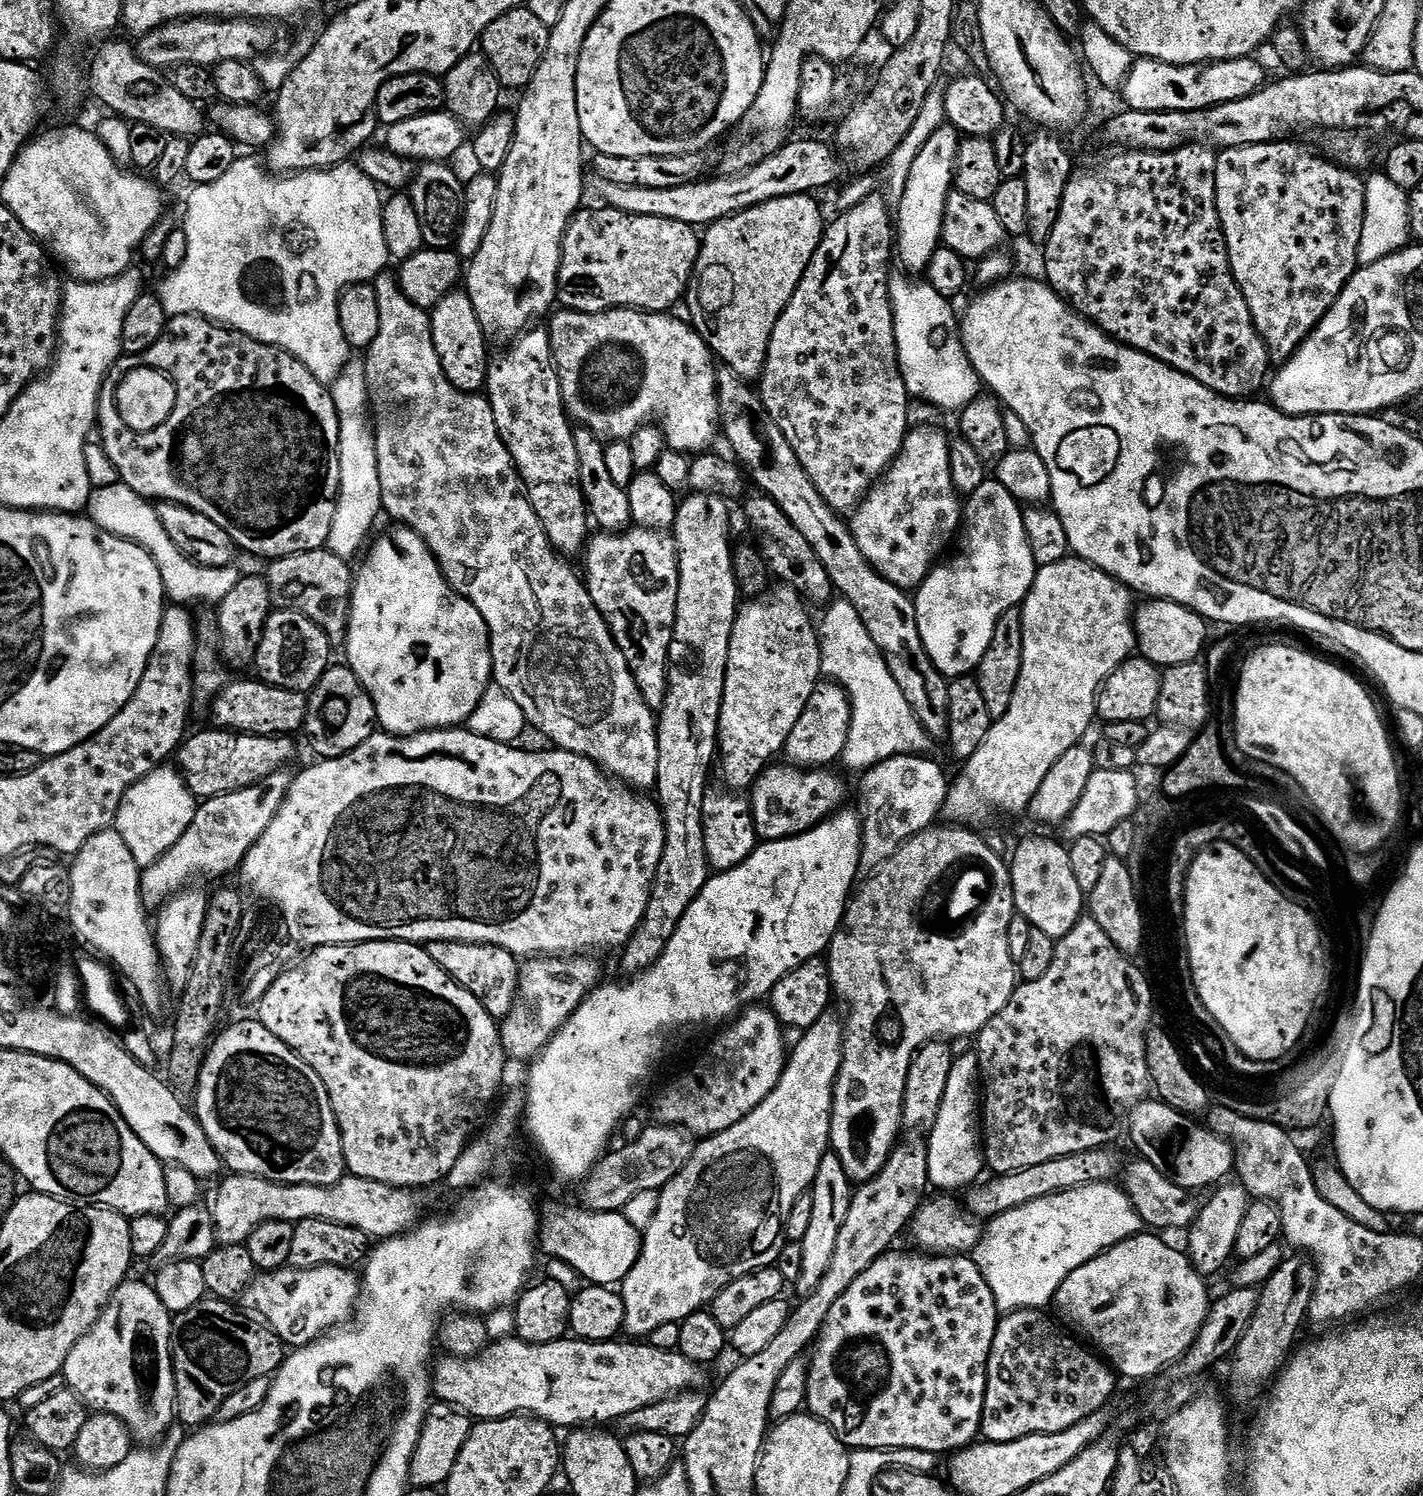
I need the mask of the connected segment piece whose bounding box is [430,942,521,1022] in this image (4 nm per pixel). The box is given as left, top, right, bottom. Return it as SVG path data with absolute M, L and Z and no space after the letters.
M436 942L430 951L434 959L452 975L474 998L482 1002L482 1006L492 1015L493 1020L500 1022L506 1018L506 1010L510 1007L510 998L516 998L518 989L514 982L520 982L521 965L517 957L504 948L493 948L485 944L461 944L459 942Z

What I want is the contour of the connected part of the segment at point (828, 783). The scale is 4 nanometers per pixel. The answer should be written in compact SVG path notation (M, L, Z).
M792 766L776 767L765 768L750 792L756 834L761 841L787 840L790 836L808 832L843 805L840 803L844 800L844 784L828 773L831 771L811 772Z

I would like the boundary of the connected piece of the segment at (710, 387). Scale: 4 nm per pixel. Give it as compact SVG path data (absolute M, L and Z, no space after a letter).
M567 310L557 311L557 316L551 317L552 328L550 327L550 335L552 338L552 353L556 358L556 368L560 372L560 385L562 386L562 394L564 395L564 406L568 410L568 415L573 421L579 422L583 427L589 428L595 432L597 436L605 441L628 440L640 428L643 428L648 416L651 412L656 412L661 408L664 416L668 419L666 423L666 439L667 447L673 452L683 452L685 454L700 454L705 451L704 448L716 436L716 428L718 432L718 417L720 415L720 397L717 387L717 365L711 364L714 360L714 353L702 337L696 333L696 329L691 323L675 320L672 314L662 312L646 312L637 310L632 316L624 316L624 322L616 324L616 342L628 342L632 346L636 346L644 356L646 356L646 364L648 364L648 374L642 374L638 368L634 368L634 362L628 362L628 366L618 366L618 368L610 368L606 372L602 372L602 376L598 376L598 380L580 380L580 388L586 386L586 394L616 394L616 402L612 402L612 406L616 406L618 410L614 410L612 414L598 414L604 410L596 410L594 406L588 406L584 402L576 402L576 398L572 394L576 394L576 386L574 386L574 378L576 372L580 370L582 362L588 358L588 354L602 342L610 342L612 340L612 330L604 330L604 312L569 312Z

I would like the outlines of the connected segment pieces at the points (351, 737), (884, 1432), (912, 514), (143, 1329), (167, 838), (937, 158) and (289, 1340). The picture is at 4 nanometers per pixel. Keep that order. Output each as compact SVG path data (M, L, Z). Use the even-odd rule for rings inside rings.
M336 666L329 667L308 696L308 713L304 719L302 729L303 735L308 735L308 744L317 752L317 757L320 760L336 760L340 756L350 754L358 746L362 746L362 742L370 739L377 731L377 728L376 707L371 696L361 686L360 679L347 666L341 666L341 668L336 668Z
M885 1254L879 1256L878 1259L865 1270L863 1274L854 1282L854 1286L850 1286L850 1290L846 1290L846 1294L842 1294L842 1298L838 1298L838 1302L834 1302L834 1306L830 1310L830 1314L824 1323L824 1331L818 1337L818 1343L815 1345L814 1358L811 1357L810 1367L808 1369L808 1398L806 1401L806 1408L811 1415L815 1416L817 1420L821 1420L824 1424L828 1424L836 1437L844 1443L850 1450L859 1450L861 1448L879 1448L881 1450L903 1450L906 1448L913 1448L914 1450L926 1450L927 1452L934 1452L943 1454L955 1454L961 1448L967 1448L969 1444L973 1443L981 1435L980 1423L984 1417L984 1399L986 1398L986 1382L988 1381L988 1359L990 1358L990 1350L994 1342L994 1334L996 1333L996 1326L998 1323L998 1309L994 1302L994 1294L990 1290L990 1286L986 1282L986 1278L982 1278L982 1274L978 1270L975 1259L969 1258L967 1255L960 1254L952 1258L928 1258L932 1260L923 1260L920 1256L892 1256L893 1254Z
M913 427L904 440L904 451L897 456L886 479L879 486L873 487L866 501L855 509L851 517L853 520L850 520L858 550L862 550L869 564L894 586L905 590L915 590L923 584L937 563L936 555L955 532L957 535L962 524L962 500L950 478L949 447L949 437L944 437L942 433L935 432L932 428Z
M129 1278L64 1363L62 1380L73 1395L93 1413L120 1420L140 1446L159 1445L177 1419L176 1376L172 1373L173 1319L151 1283Z
M161 766L154 769L145 780L133 784L122 798L116 815L114 831L130 850L137 868L143 870L158 862L180 838L186 834L198 807L197 797L184 782L175 767Z
M945 123L938 130L934 130L934 134L930 134L930 142L926 142L926 146L922 148L922 154L918 154L918 158L914 160L914 166L908 171L907 180L903 181L902 188L904 188L904 193L900 196L900 220L898 216L898 260L900 256L900 260L905 264L907 271L912 274L920 274L927 269L928 263L930 262L930 258L934 258L934 250L938 247L941 247L942 237L944 234L944 211L948 209L950 203L950 197L948 197L948 191L951 193L954 188L954 177L956 174L956 155L958 154L958 150L960 149L960 142L962 136L961 133L957 132L955 128L952 127L951 124Z
M285 1267L278 1272L257 1275L242 1300L260 1311L259 1319L285 1345L293 1349L303 1348L353 1315L354 1305L358 1300L358 1276L354 1273L355 1271L346 1268L311 1268L299 1271Z

